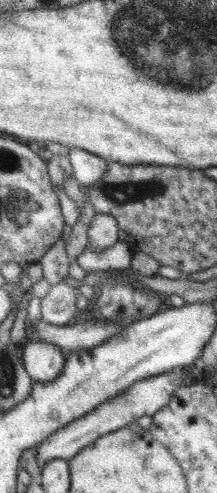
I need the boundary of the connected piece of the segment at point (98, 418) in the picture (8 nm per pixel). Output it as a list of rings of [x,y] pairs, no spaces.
[[[178,371],[162,373],[145,377],[134,382],[126,390],[115,397],[100,403],[94,410],[87,412],[84,416],[73,420],[47,436],[36,446],[35,457],[39,467],[53,458],[62,458],[69,461],[81,448],[88,446],[103,434],[118,430],[130,423],[136,423],[136,419],[142,415],[152,416],[159,408],[166,406],[174,391],[182,385],[183,375]]]

